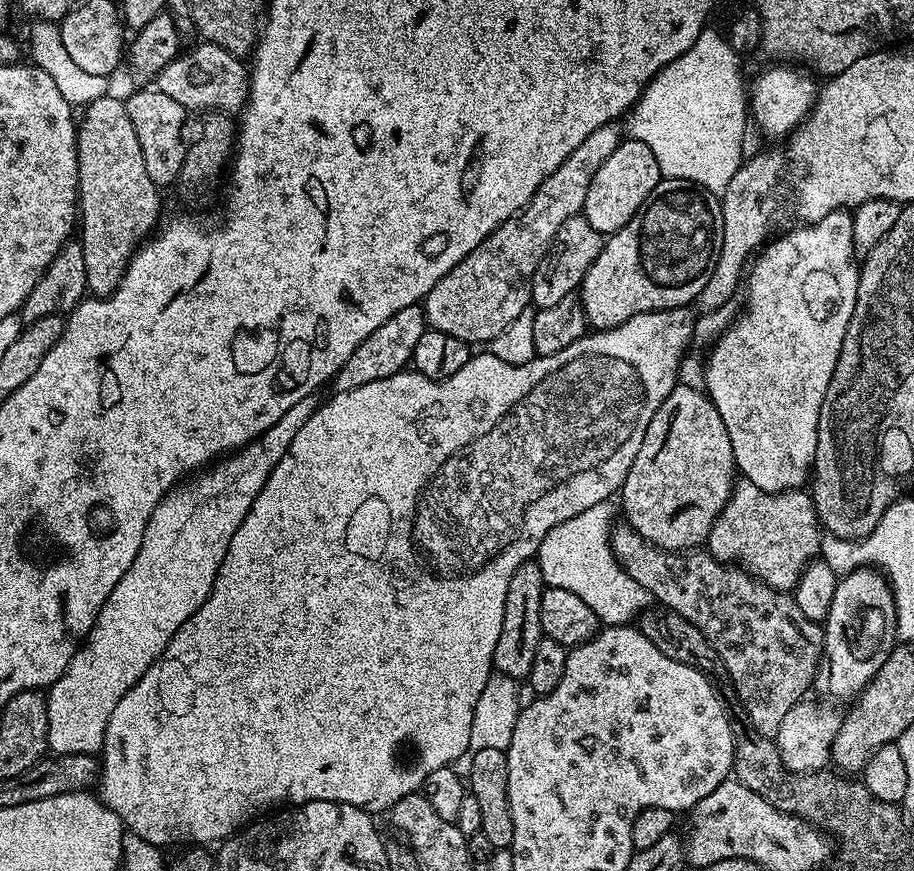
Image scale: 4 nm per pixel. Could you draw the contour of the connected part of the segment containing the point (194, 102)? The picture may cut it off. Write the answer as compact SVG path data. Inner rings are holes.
M201 41L197 45L192 52L181 53L163 68L156 77L156 87L188 112L192 110L219 111L225 114L242 112L248 101L251 80L250 70L245 61L217 44Z

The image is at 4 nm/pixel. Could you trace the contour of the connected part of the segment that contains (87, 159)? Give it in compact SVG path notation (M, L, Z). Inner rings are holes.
M109 94L98 98L94 102L90 102L83 109L84 117L81 115L78 120L76 129L76 153L78 154L78 243L82 246L82 254L86 258L86 282L88 283L88 292L93 297L108 296L118 286L118 282L122 278L122 274L128 269L128 263L132 260L132 255L136 253L136 249L149 239L157 231L158 225L161 223L162 215L160 216L160 196L161 189L154 186L154 182L150 180L146 174L145 159L142 156L142 146L139 145L138 137L134 132L134 125L130 120L130 114L126 114L126 106L124 100L118 98L115 100L115 95Z

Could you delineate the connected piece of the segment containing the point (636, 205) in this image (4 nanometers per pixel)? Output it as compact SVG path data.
M631 138L621 139L617 149L610 154L610 158L606 158L606 162L602 162L602 166L598 166L598 174L594 174L594 179L590 181L582 213L586 222L590 222L594 230L605 234L622 230L622 226L626 226L626 222L638 214L646 198L650 198L660 179L658 158L654 158L650 146Z

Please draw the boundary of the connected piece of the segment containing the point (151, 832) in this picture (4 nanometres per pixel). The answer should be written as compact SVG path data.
M691 307L667 308L661 312L647 312L646 314L636 314L625 324L620 324L616 328L606 328L593 331L582 338L578 338L573 345L566 349L550 354L549 356L537 355L535 359L522 365L511 365L502 362L501 359L492 357L488 353L481 356L472 356L458 370L458 374L450 374L450 378L445 380L431 380L426 378L421 372L415 370L405 370L394 374L390 378L382 378L378 382L366 382L366 386L358 386L354 390L336 392L328 401L321 403L313 412L312 417L294 434L294 442L282 454L278 466L266 478L266 486L254 498L254 509L248 516L244 527L237 532L236 538L232 541L232 549L228 552L228 559L225 560L224 569L220 572L219 583L215 583L206 602L191 616L178 626L178 634L170 638L166 650L156 659L138 678L138 682L114 706L114 714L110 714L110 722L106 726L104 735L104 746L102 749L102 759L100 760L100 779L98 781L98 799L102 801L124 824L125 829L133 832L140 839L157 846L164 844L184 844L180 846L208 846L215 845L228 839L240 828L245 827L256 817L263 815L266 811L279 806L295 806L305 804L306 801L338 801L340 804L356 805L372 814L377 814L384 810L389 811L393 805L402 797L406 797L412 792L419 791L424 785L425 780L432 771L440 767L455 765L456 759L468 752L470 746L470 726L474 722L474 706L478 706L478 698L482 695L482 689L486 687L486 682L494 674L492 659L494 658L494 646L498 646L498 634L502 634L502 614L506 610L506 590L510 590L510 578L514 578L514 570L518 570L520 564L529 563L537 555L540 543L554 526L566 522L567 519L574 518L584 510L595 506L604 501L611 501L619 493L624 485L626 474L634 462L634 454L642 450L642 438L646 438L646 426L650 426L650 418L666 402L666 394L675 388L678 383L682 361L680 355L688 348L688 343L693 343L696 334L697 313L692 313Z

